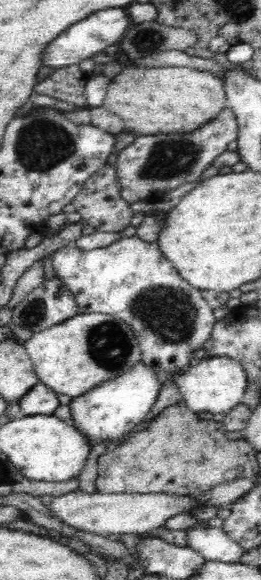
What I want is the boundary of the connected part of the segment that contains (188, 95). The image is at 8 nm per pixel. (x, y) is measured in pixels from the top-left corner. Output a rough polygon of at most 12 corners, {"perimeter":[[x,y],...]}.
{"perimeter":[[128,66],[103,107],[137,136],[184,133],[227,108],[223,80]]}

